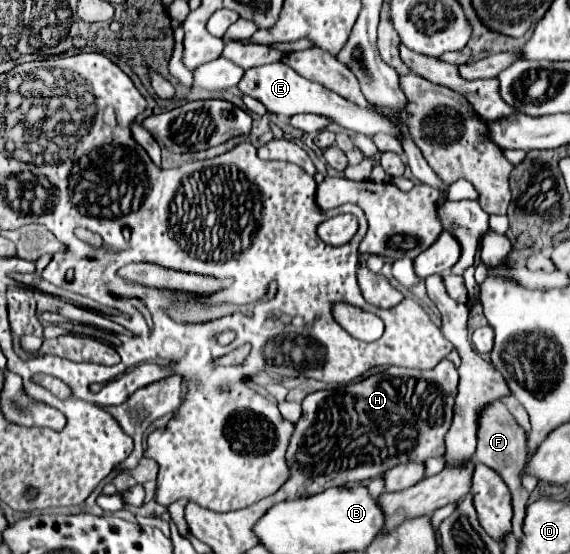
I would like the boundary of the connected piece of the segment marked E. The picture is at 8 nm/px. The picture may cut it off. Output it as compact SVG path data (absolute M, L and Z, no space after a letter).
M268 64L268 66L250 68L250 70L246 70L238 88L242 90L242 94L250 94L256 100L260 100L266 106L266 110L272 114L280 114L286 118L292 118L294 114L302 114L302 112L320 114L320 116L328 116L330 120L334 120L342 128L348 128L350 132L358 132L358 134L366 134L366 136L372 136L376 132L384 132L384 134L396 136L396 140L402 142L402 130L396 122L392 122L390 118L386 118L374 110L360 108L360 106L348 102L346 98L330 92L328 88L324 88L312 80L306 80L304 76L296 74L286 64Z

